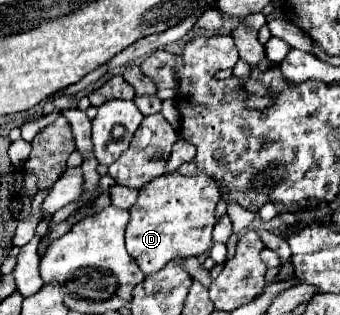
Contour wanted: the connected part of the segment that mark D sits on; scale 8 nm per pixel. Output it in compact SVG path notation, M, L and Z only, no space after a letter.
M170 172L154 178L138 192L138 200L130 206L130 222L126 226L126 250L138 262L144 274L162 270L178 256L200 256L212 248L212 228L216 224L214 210L220 200L216 182L206 176L182 176Z

